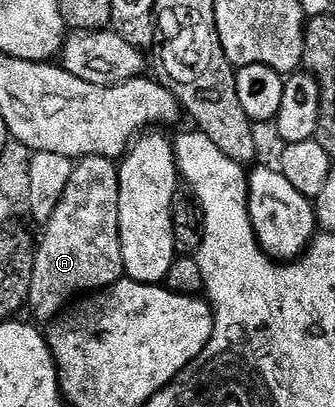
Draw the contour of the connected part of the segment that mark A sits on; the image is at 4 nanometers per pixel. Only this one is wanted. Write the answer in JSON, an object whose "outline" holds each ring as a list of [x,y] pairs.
{"outline":[[[92,155],[74,162],[63,197],[43,225],[33,259],[31,293],[27,311],[36,322],[54,322],[78,295],[105,290],[125,275],[119,237],[118,164],[107,157]]]}

